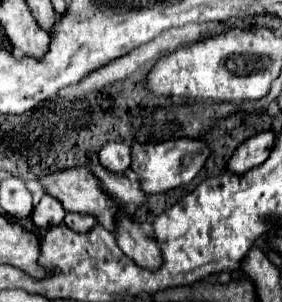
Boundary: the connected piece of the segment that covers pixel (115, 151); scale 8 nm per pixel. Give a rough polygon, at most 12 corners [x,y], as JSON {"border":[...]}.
{"border":[[107,142],[99,162],[109,172],[123,174],[129,168],[131,146]]}

